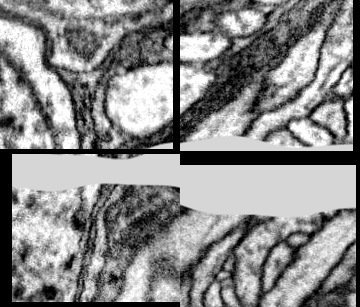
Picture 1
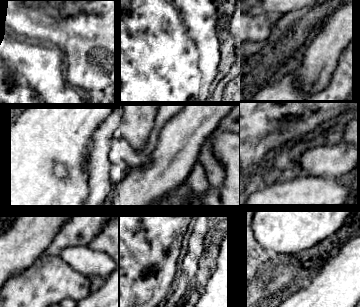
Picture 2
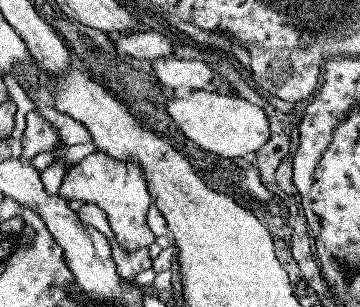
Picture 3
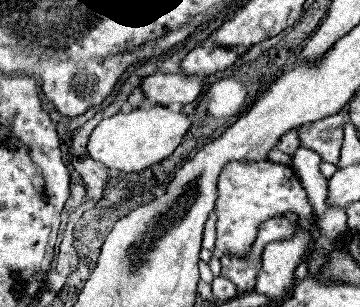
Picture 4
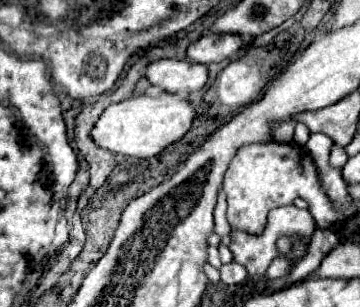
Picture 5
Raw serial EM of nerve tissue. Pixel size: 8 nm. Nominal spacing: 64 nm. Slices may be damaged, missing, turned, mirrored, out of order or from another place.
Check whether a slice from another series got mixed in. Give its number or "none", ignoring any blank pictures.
none

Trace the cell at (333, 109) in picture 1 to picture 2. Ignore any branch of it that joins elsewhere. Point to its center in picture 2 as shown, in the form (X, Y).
(113, 240)

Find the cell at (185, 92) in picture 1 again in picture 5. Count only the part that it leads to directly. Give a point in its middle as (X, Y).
(142, 126)

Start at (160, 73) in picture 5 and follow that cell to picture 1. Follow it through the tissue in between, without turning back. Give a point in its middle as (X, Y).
(196, 48)

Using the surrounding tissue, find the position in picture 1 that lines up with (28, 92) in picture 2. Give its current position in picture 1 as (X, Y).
(9, 72)

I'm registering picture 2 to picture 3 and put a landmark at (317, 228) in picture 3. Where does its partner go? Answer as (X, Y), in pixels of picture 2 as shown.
(178, 225)

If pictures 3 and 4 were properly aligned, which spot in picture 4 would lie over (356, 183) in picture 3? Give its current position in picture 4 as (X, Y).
(10, 200)

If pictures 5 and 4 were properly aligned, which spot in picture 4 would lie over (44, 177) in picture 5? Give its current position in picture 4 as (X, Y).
(34, 193)

